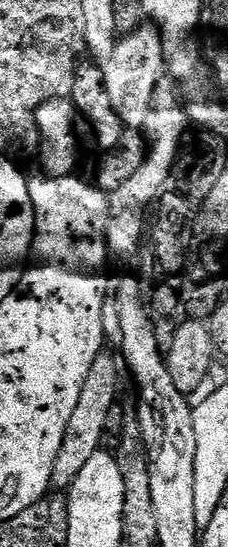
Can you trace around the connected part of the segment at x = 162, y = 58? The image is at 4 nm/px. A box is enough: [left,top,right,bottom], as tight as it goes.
[102,23,168,133]

